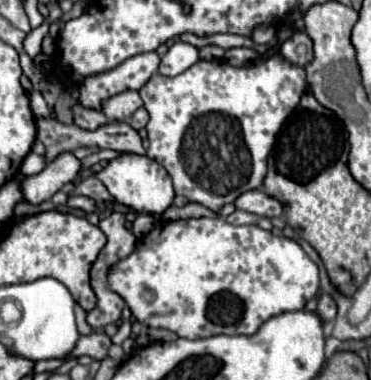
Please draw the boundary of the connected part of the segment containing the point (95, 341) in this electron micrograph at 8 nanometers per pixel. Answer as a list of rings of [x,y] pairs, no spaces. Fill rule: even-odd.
[[[93,332],[91,336],[81,336],[77,340],[77,346],[71,352],[71,358],[79,358],[83,354],[95,358],[95,360],[103,360],[107,356],[107,350],[111,346],[111,338],[105,332]]]

